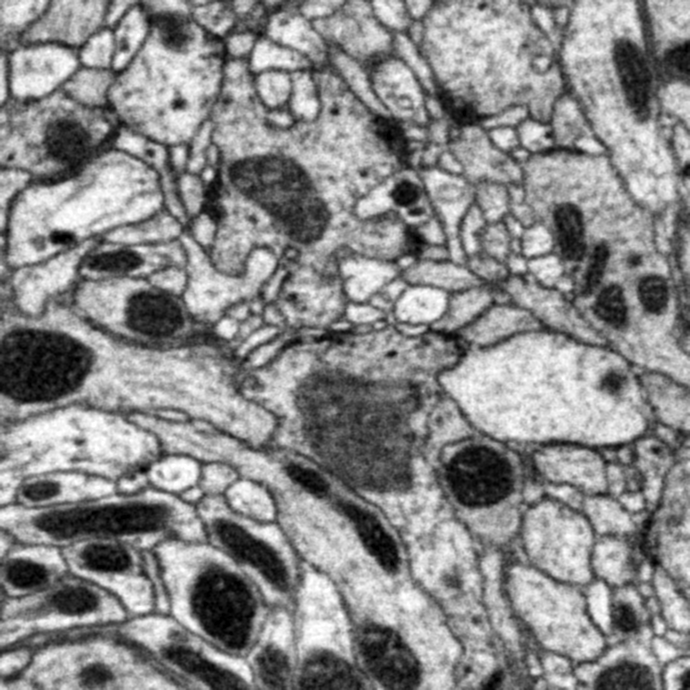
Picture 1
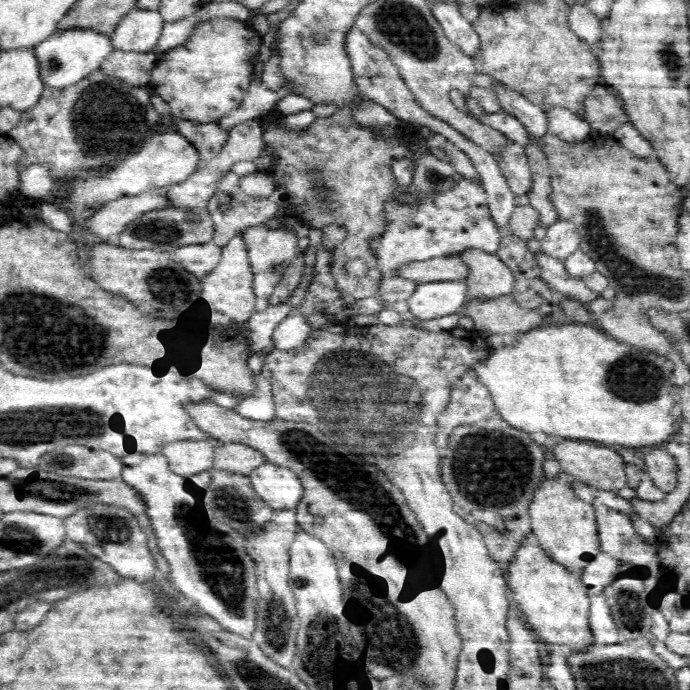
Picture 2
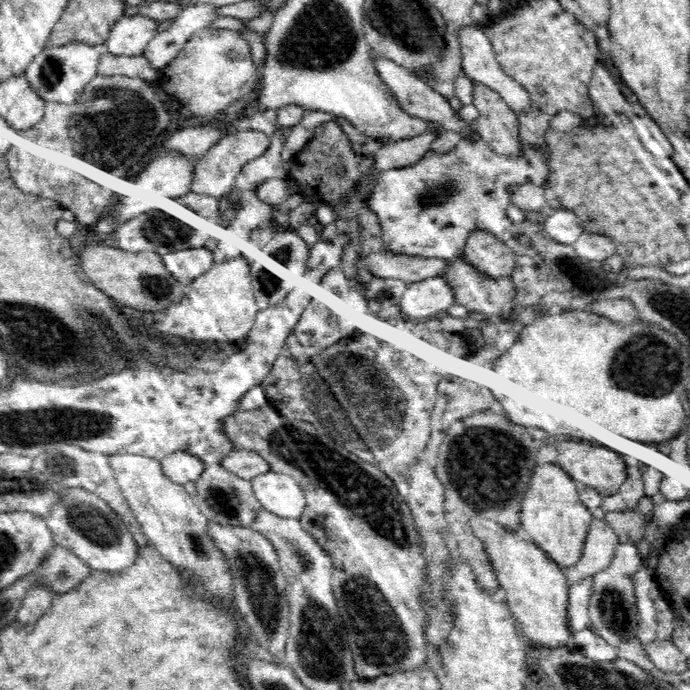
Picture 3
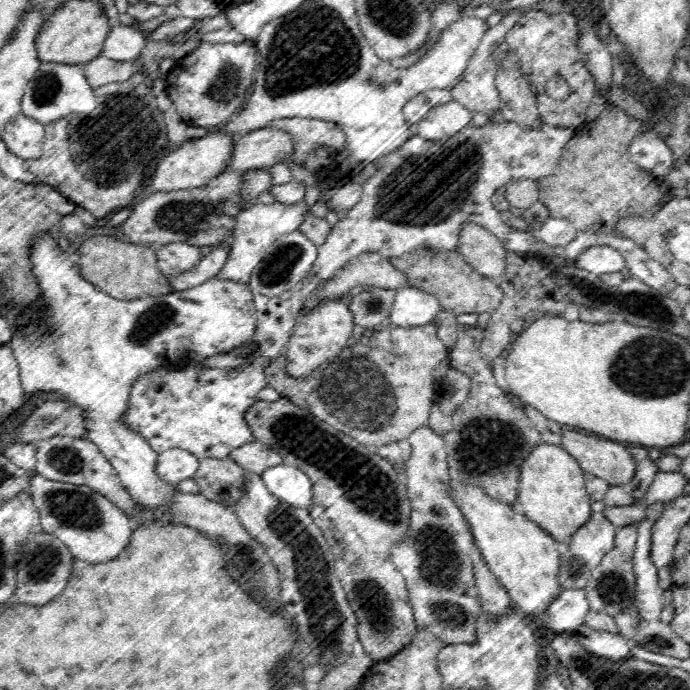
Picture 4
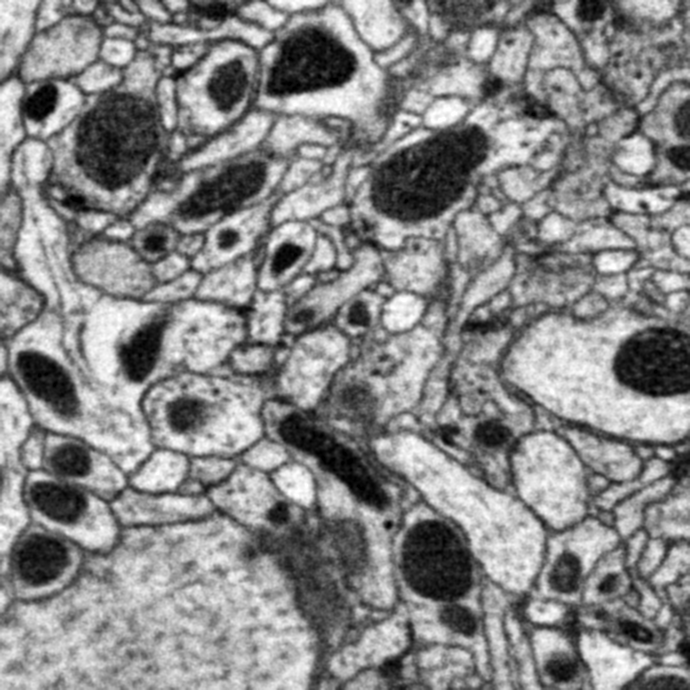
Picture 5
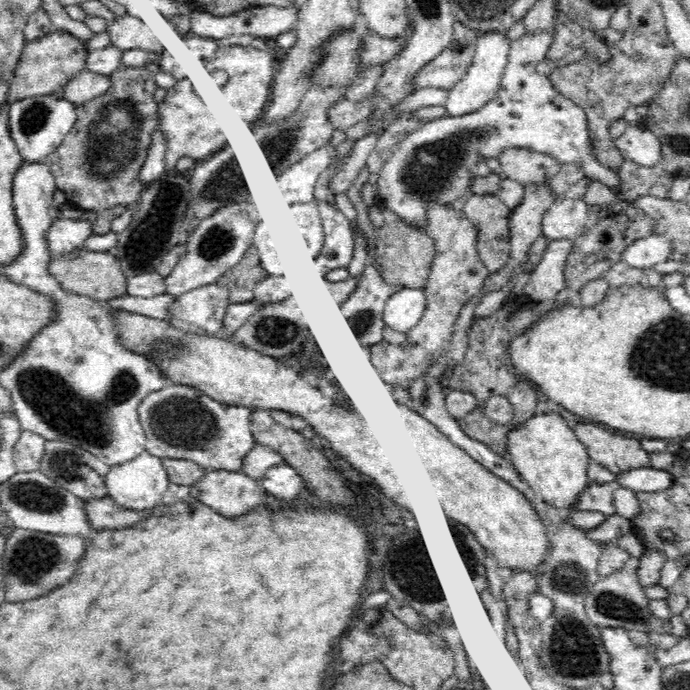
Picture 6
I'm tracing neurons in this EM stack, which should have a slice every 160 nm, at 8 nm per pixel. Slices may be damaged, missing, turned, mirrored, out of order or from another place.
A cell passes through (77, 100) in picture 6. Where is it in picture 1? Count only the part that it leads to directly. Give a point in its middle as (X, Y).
(91, 88)

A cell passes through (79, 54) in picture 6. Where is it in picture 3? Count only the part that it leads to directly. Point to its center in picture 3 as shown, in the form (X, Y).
(94, 7)

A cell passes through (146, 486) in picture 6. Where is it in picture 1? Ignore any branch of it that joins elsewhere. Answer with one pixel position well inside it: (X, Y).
(173, 474)

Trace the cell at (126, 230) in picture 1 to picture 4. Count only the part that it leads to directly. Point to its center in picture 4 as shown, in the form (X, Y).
(261, 149)

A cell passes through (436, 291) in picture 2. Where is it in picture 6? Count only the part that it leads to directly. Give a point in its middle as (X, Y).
(404, 310)

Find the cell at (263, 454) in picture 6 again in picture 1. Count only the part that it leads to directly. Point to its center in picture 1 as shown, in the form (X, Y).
(217, 479)

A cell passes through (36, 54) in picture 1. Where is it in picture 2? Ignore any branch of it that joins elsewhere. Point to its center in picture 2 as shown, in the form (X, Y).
(66, 59)

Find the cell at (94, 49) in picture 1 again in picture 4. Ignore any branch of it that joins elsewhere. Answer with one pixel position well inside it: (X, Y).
(124, 44)

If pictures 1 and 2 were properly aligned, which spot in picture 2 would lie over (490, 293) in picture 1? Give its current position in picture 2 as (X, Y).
(515, 289)

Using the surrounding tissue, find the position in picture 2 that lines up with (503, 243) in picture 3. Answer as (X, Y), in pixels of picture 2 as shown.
(498, 253)

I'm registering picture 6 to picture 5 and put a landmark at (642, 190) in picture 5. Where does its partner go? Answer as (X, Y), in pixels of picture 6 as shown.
(655, 183)

